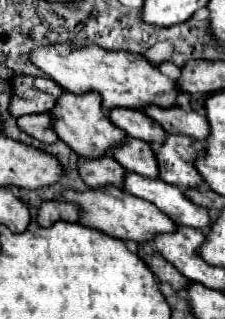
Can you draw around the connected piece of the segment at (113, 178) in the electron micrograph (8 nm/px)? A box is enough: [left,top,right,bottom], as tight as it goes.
[79,155,127,189]

